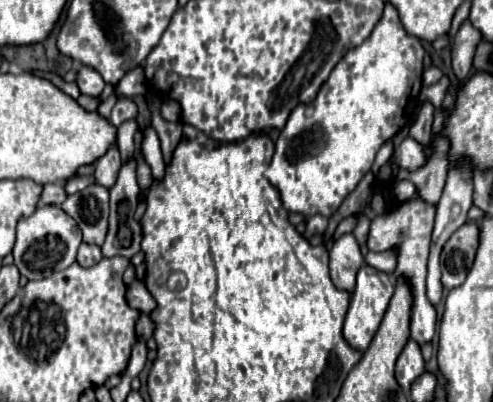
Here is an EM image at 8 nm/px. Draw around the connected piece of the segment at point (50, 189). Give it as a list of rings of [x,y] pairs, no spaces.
[[[64,180],[58,184],[58,182],[54,182],[54,184],[46,184],[44,186],[44,192],[42,192],[42,204],[54,204],[54,206],[60,206],[64,200],[66,200],[66,190],[64,190]]]

